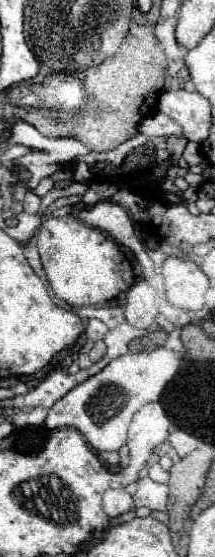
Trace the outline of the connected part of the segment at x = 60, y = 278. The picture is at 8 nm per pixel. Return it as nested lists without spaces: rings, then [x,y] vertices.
[[[63,216],[47,218],[39,228],[39,256],[47,274],[47,282],[55,296],[73,306],[93,306],[107,302],[125,292],[133,280],[131,262],[105,232],[89,228],[85,222]]]

